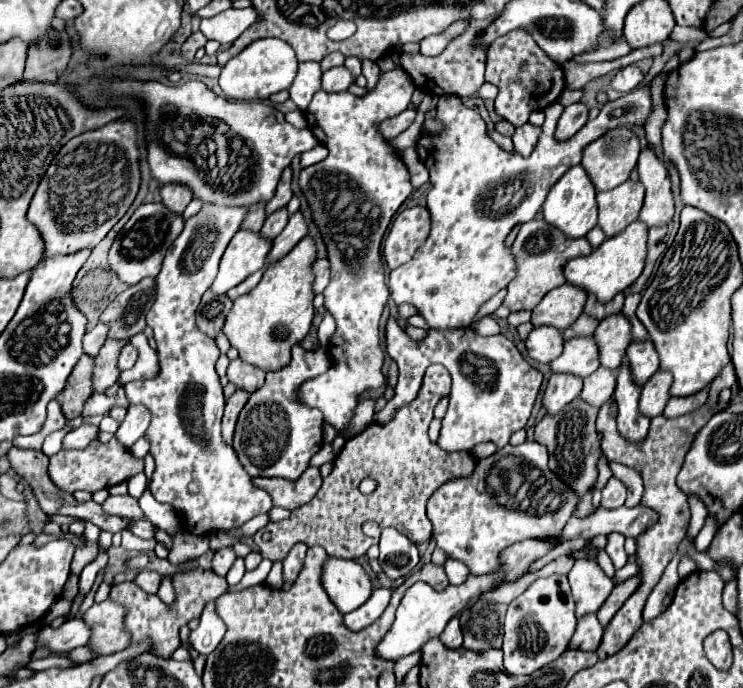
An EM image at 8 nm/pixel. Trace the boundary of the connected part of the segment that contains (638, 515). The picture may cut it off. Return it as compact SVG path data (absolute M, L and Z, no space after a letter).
M639 504L635 508L621 506L621 508L615 508L615 510L597 508L597 512L589 518L573 516L567 522L567 528L563 528L563 536L567 536L567 540L579 538L579 536L583 536L585 540L591 540L597 534L607 536L611 532L619 532L623 536L637 538L655 520L657 520L655 512L651 512L651 508L647 508L643 504Z

